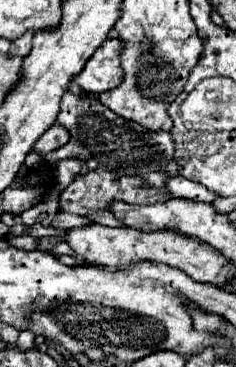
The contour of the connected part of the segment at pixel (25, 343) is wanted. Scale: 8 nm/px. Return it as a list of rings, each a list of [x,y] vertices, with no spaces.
[[[23,330],[20,332],[16,346],[22,351],[28,351],[35,345],[35,334],[30,330]]]

